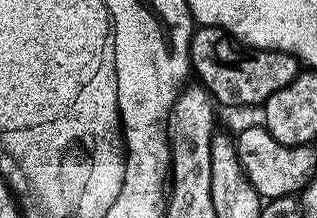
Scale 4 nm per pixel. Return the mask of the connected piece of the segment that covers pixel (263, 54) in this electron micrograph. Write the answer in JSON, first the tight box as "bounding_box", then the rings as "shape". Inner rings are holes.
{"bounding_box":[190,27,300,107],"shape":[[[198,27],[190,38],[190,66],[193,74],[198,74],[197,82],[210,92],[215,104],[226,107],[254,107],[265,104],[276,89],[284,89],[284,85],[291,83],[297,77],[300,64],[298,56],[289,51],[257,51],[255,47],[248,47],[230,38],[219,27]]]}

